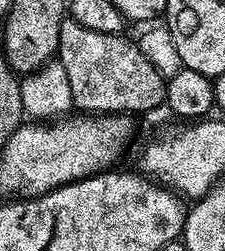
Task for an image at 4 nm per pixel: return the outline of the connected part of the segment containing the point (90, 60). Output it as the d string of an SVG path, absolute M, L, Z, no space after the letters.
M71 17L65 18L62 25L62 33L58 37L58 62L62 65L62 69L66 69L66 77L70 80L70 93L72 94L72 105L77 112L80 113L133 113L132 111L152 111L155 107L163 108L164 88L166 86L165 76L158 73L158 69L154 69L154 65L150 65L150 61L146 61L146 57L140 51L139 46L135 42L132 43L128 39L124 39L123 34L111 35L110 33L94 33L94 29L86 29L86 25L78 25L78 21L74 21Z

